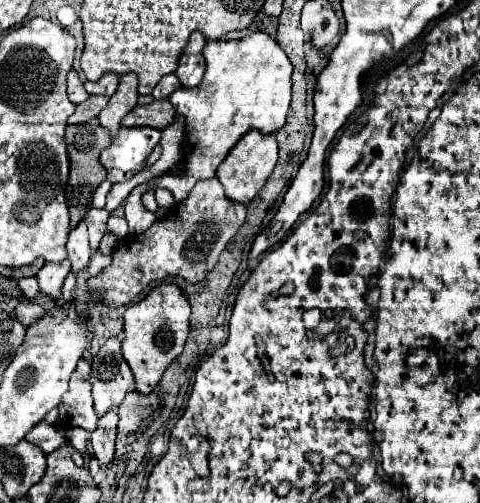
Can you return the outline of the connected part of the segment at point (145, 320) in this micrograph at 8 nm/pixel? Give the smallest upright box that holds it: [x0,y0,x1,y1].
[123,284,189,394]

